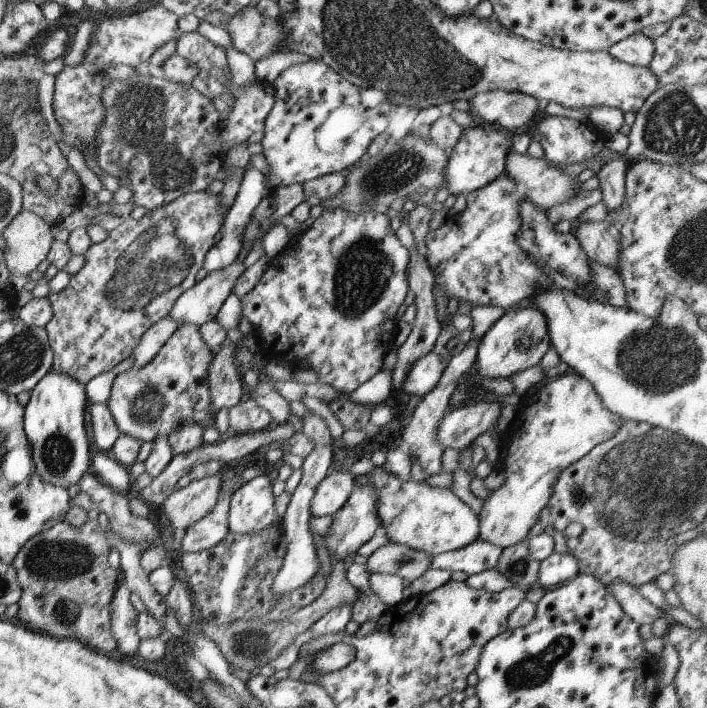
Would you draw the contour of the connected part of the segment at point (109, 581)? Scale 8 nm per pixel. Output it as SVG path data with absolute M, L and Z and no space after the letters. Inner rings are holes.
M90 518L77 528L61 521L26 540L12 562L21 590L15 620L25 624L25 628L37 628L40 633L58 639L78 640L87 648L103 654L113 650L116 646L110 633L109 607L115 592L117 570L107 563L111 549L107 539L107 532L101 530L99 522Z

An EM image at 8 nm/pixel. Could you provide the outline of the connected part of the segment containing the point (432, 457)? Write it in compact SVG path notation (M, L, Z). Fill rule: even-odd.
M478 336L469 339L457 355L450 357L448 363L445 365L443 374L441 374L441 378L439 378L437 384L427 394L422 396L422 400L415 406L413 412L411 412L409 422L407 422L407 425L401 432L402 444L407 445L411 458L417 460L421 470L429 474L429 476L433 476L433 474L437 474L441 470L441 454L444 449L441 448L441 444L439 444L437 438L435 438L437 426L439 426L441 418L445 416L449 396L451 396L453 390L455 390L459 376L467 372L469 367L473 365L481 337L482 336Z

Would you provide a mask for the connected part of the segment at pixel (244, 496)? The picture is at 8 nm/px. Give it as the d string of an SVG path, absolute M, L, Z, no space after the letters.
M265 475L257 476L234 490L227 511L229 533L240 535L261 532L269 526L282 526L282 518L275 516L271 484Z

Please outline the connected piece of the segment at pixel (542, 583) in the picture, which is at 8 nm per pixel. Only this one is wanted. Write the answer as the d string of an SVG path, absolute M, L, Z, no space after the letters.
M552 552L545 560L539 562L535 587L550 589L569 581L577 574L577 560L571 556L571 553Z

